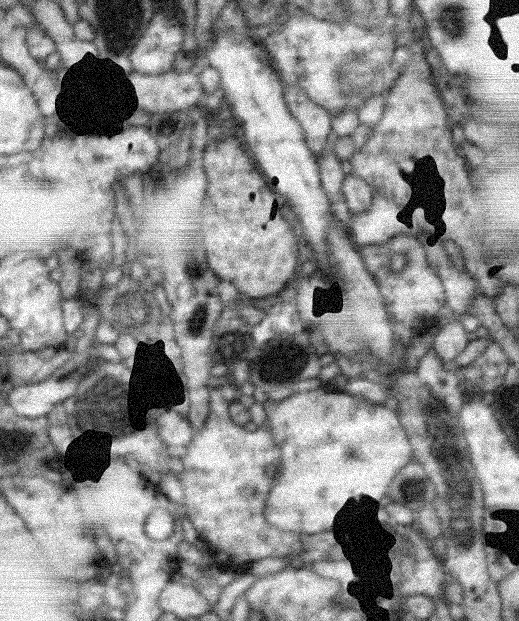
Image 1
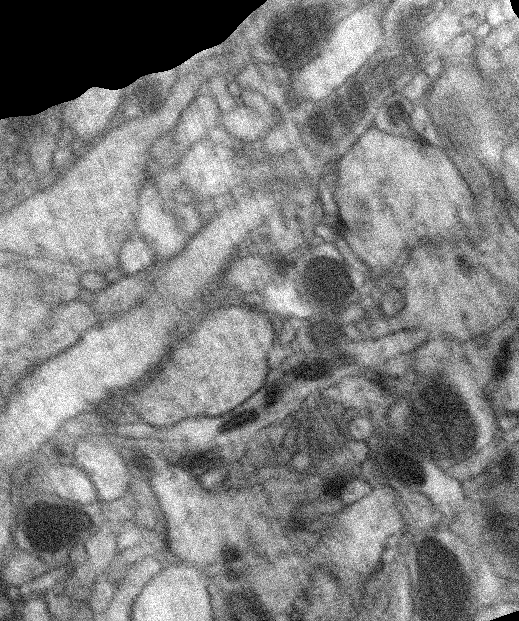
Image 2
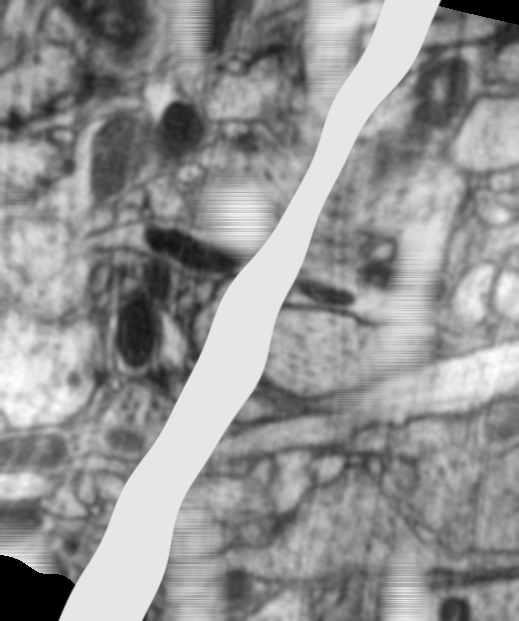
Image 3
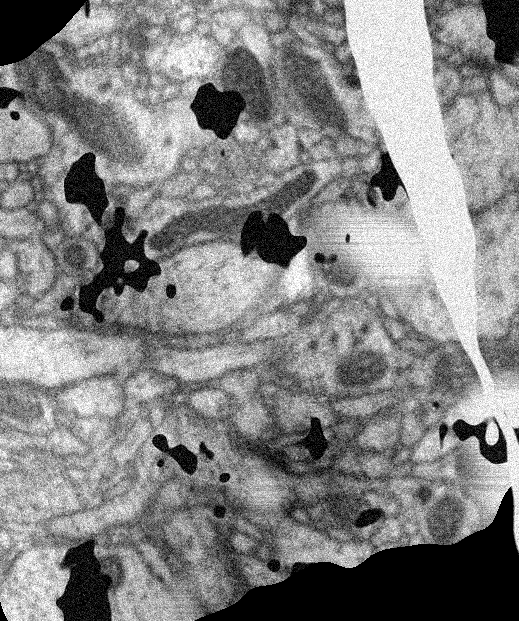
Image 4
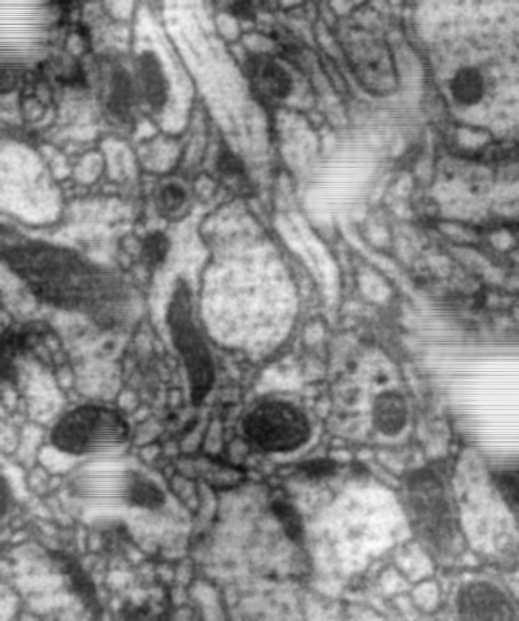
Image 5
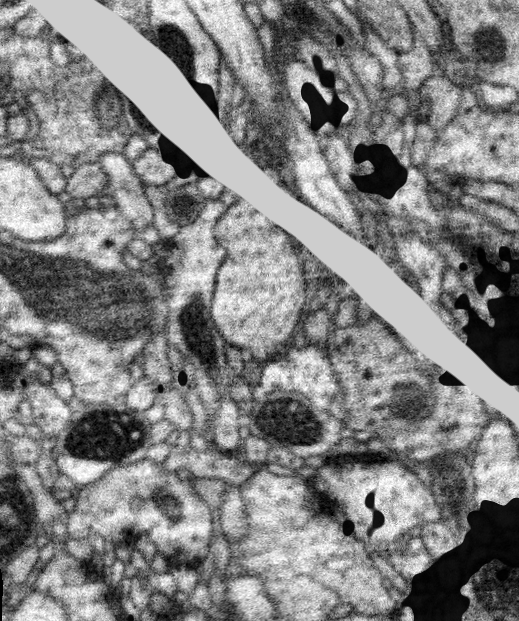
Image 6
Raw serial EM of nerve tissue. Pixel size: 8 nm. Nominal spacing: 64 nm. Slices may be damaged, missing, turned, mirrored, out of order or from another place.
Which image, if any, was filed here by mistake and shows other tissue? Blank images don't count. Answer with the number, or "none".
none

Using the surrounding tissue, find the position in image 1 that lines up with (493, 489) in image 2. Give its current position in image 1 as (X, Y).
(27, 445)

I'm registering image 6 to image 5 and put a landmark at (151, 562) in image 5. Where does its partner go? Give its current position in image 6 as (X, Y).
(170, 567)

